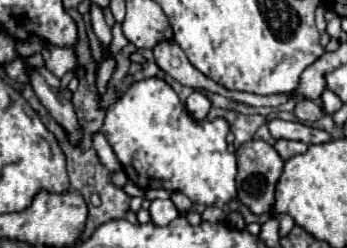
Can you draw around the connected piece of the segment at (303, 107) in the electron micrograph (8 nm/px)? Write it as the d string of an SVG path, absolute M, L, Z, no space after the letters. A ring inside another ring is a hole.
M303 99L303 101L299 101L293 113L297 115L297 119L307 121L307 123L315 123L317 119L323 117L323 109L321 109L315 101L311 101L311 99Z

